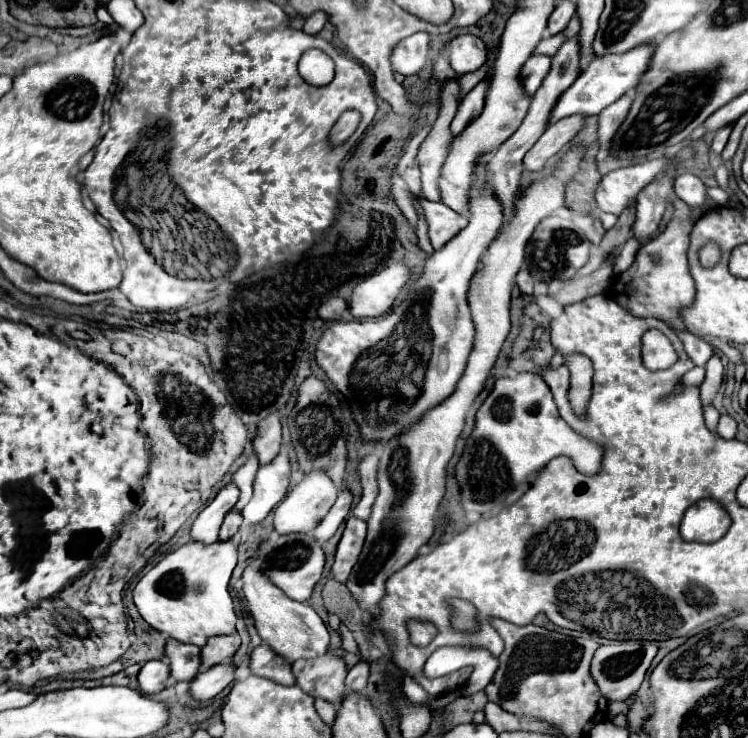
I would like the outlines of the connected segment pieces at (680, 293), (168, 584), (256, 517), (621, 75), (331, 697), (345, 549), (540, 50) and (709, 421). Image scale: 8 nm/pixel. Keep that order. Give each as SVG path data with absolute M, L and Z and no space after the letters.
M675 200L675 212L673 218L667 222L667 226L653 238L649 244L645 244L633 264L621 272L613 286L613 300L617 300L619 306L625 306L629 314L635 314L637 318L657 318L667 324L671 324L677 330L685 330L685 324L681 322L681 308L691 306L695 298L695 284L689 274L689 234L693 228L693 220L689 216L689 208L683 200Z
M229 538L229 542L213 542L211 546L205 546L203 542L187 542L167 554L161 562L157 562L133 588L133 602L143 616L143 620L159 630L161 634L175 638L179 642L203 646L207 638L211 636L221 636L221 634L233 634L235 632L235 610L233 610L233 600L227 590L231 572L237 564L237 538Z
M285 448L273 458L273 462L261 466L257 470L255 482L253 482L253 496L247 502L247 506L241 510L245 524L257 524L261 522L269 510L285 498L285 492L289 488L289 474L291 474L291 456Z
M635 46L635 50L627 50L625 54L613 54L605 58L593 58L587 70L583 70L577 80L561 94L557 100L553 112L551 112L551 122L557 122L565 116L571 114L599 114L605 106L613 104L617 98L621 98L627 90L637 88L637 82L641 82L641 74L649 70L649 58L653 56L655 46Z
M333 654L321 658L297 660L291 666L297 686L313 698L323 698L335 708L341 706L345 698L345 662Z
M351 516L345 522L345 530L343 530L343 536L339 540L335 564L333 564L333 576L339 582L345 582L351 568L355 566L355 562L359 558L359 552L363 548L363 542L365 542L365 532L367 532L367 524L363 520Z
M563 31L552 37L541 40L540 44L534 50L533 55L542 54L542 55L554 56L557 50L559 50L561 45L566 40L567 40L567 34L563 34Z
M709 404L709 406L703 408L703 416L705 416L707 428L715 432L715 426L717 426L717 420L719 420L719 410L717 410L713 404Z

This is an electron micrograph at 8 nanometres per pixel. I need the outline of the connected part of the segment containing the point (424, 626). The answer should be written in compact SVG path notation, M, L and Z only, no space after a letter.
M409 622L407 630L415 646L427 646L433 640L433 636L437 634L437 628L431 622Z

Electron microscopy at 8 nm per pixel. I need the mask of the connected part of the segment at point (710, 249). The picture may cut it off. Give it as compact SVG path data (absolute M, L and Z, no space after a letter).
M709 244L709 246L705 246L701 252L699 252L699 256L701 256L701 262L705 264L705 266L713 266L717 260L719 260L719 248L717 246L713 246L713 244Z

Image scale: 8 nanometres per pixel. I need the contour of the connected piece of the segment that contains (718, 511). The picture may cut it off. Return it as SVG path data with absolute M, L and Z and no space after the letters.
M715 500L695 502L683 516L681 538L687 542L715 542L731 526L729 514Z

